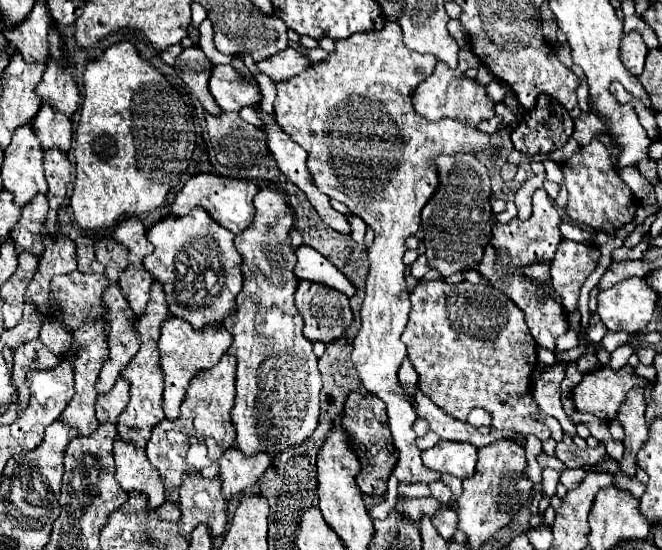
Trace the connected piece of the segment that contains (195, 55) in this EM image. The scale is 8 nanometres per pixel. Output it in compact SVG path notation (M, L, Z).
M200 47L184 49L182 55L178 55L174 63L174 69L182 77L182 81L196 93L204 109L212 115L220 115L222 109L208 91L208 75L212 75L212 67L214 63L206 57L206 53Z

